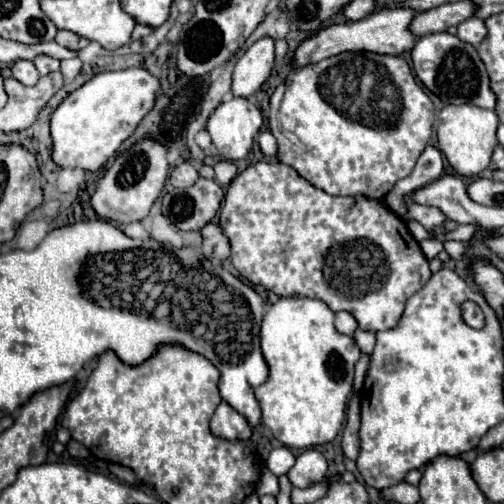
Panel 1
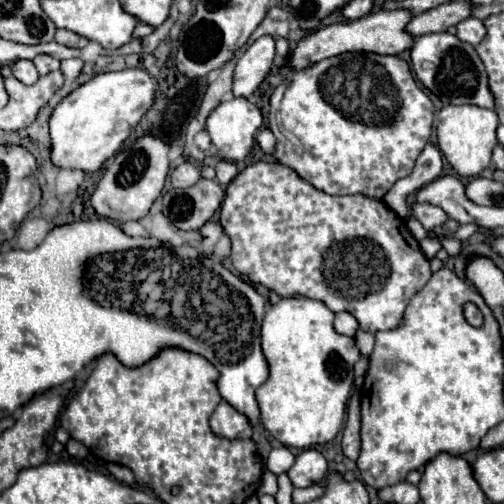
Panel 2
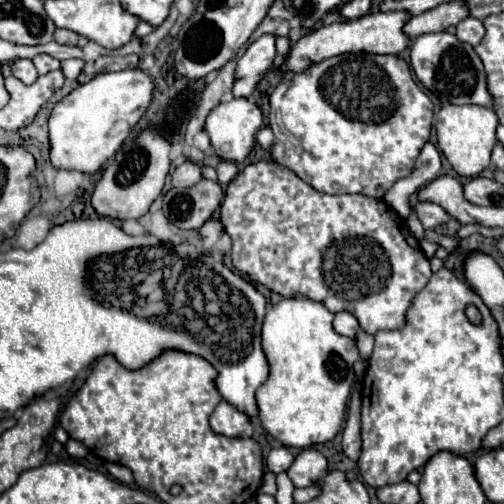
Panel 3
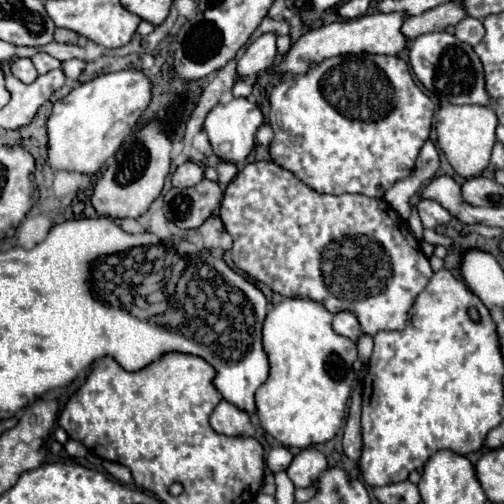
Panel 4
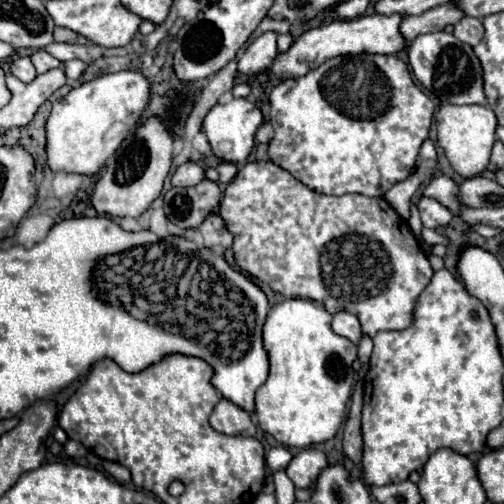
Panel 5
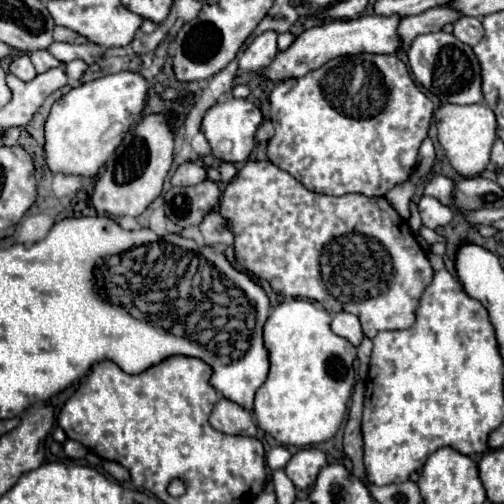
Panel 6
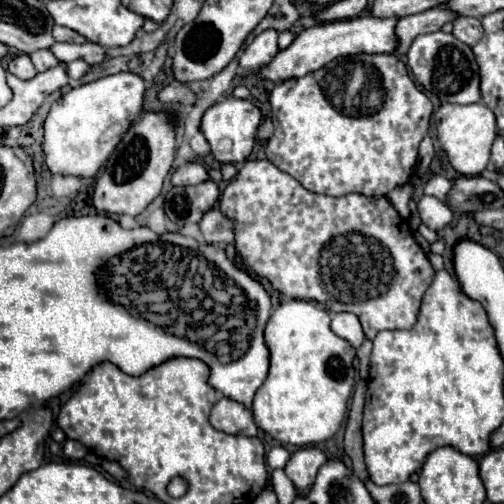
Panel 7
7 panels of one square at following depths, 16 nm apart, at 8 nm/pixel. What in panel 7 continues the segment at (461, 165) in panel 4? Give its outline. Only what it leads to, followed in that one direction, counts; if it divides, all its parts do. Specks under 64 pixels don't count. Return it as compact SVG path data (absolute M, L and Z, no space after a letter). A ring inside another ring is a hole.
M480 102L466 104L466 106L462 106L462 104L442 104L434 112L434 124L436 124L438 142L442 144L452 168L462 176L482 174L486 164L488 164L488 158L490 158L490 146L496 138L494 112Z

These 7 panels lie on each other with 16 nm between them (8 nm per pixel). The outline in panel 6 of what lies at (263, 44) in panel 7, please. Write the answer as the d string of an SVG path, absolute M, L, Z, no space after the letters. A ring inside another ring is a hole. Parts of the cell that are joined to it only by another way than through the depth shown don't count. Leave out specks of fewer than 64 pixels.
M274 30L262 32L252 40L252 44L248 44L244 54L240 56L240 62L272 62L274 56L278 54L276 38L278 34Z

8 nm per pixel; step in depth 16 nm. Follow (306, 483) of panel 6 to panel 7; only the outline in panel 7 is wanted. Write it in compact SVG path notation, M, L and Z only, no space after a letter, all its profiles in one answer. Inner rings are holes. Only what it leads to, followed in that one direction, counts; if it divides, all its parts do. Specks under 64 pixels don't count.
M314 446L296 450L284 466L286 476L292 480L296 490L308 490L318 474L318 468L326 462L326 454Z

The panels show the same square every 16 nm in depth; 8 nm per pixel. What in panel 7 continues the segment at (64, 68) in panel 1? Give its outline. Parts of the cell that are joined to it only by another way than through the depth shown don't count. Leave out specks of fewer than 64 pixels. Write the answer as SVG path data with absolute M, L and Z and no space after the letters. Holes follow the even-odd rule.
M74 60L74 62L70 62L70 64L66 66L68 76L74 78L74 80L80 80L88 70L90 70L90 64L86 64L84 60Z

